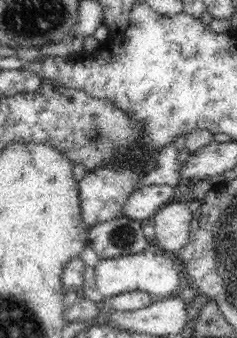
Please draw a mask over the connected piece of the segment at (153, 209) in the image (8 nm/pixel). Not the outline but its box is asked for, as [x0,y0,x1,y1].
[121,185,175,220]

